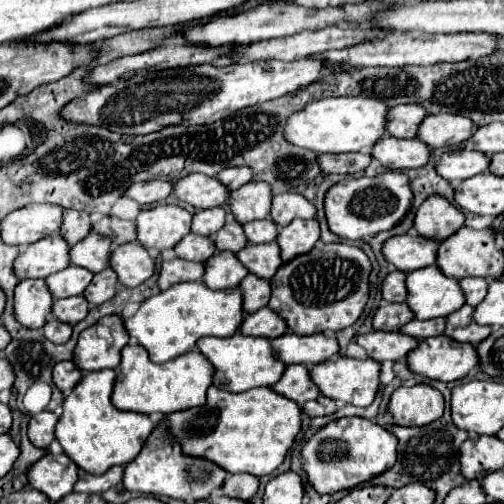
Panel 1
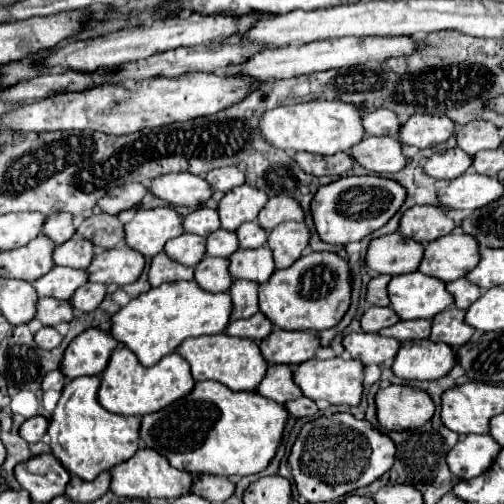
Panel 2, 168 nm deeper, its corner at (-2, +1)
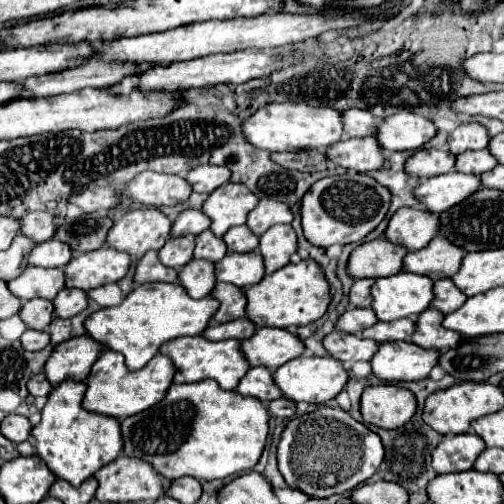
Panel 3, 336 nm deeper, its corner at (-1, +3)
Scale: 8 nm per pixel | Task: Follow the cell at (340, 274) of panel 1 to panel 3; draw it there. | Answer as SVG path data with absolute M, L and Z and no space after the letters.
M301 260L287 264L281 270L267 274L259 284L245 290L247 294L247 318L261 326L277 328L299 328L319 320L331 304L331 286L325 278L323 268L315 260Z

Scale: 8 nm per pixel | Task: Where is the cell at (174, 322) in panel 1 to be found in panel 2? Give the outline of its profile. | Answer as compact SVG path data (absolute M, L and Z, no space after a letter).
M194 280L170 282L142 292L140 296L132 298L124 308L120 308L110 320L110 334L128 350L132 350L138 362L148 368L166 354L174 352L178 344L186 338L224 332L226 324L230 322L230 310L232 302L228 292L210 294L202 290Z

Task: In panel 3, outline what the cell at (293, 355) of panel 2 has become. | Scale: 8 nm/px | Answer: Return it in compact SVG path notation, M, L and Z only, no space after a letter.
M265 326L249 340L241 342L241 350L251 366L267 366L275 370L285 362L299 358L305 352L305 344L297 332Z

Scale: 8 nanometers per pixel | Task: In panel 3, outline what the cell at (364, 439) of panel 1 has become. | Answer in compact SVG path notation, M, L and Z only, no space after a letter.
M319 406L311 414L293 418L277 448L279 472L291 488L305 492L309 498L329 498L355 490L369 480L385 458L381 438L365 424L351 418L341 408Z

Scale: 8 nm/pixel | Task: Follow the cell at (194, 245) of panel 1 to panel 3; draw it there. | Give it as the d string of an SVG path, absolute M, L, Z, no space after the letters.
M193 234L169 238L167 244L159 250L159 258L165 266L181 270L193 258L193 248L195 248L195 236Z

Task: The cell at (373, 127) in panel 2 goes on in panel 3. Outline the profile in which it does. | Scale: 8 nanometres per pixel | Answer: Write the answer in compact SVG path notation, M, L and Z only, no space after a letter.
M349 108L343 112L343 126L345 136L375 136L377 134L377 118L373 118L371 112Z

